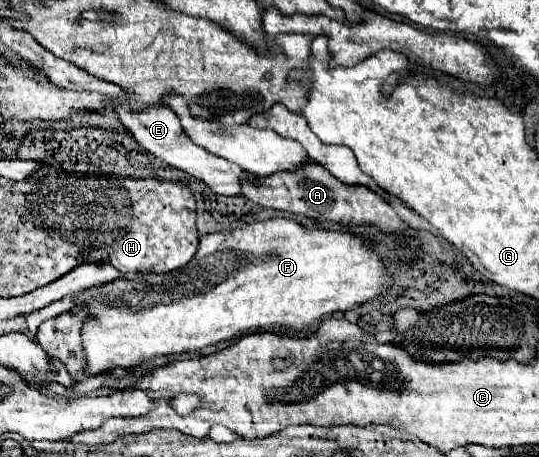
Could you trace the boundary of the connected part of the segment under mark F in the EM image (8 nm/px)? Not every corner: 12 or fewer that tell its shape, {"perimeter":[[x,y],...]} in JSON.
{"perimeter":[[268,219],[72,295],[86,375],[388,291],[344,231]]}

